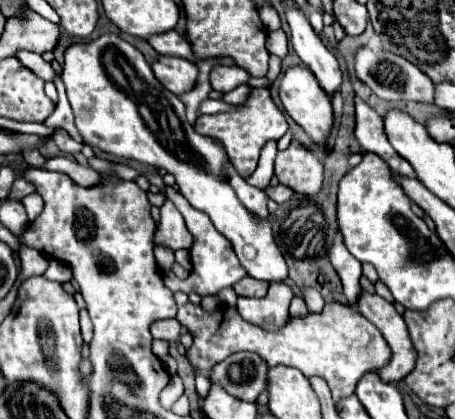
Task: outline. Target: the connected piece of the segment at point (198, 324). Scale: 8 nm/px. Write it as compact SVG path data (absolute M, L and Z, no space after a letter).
M175 293L175 301L179 307L177 321L193 335L193 345L187 349L187 359L203 375L233 353L253 351L269 367L287 365L299 369L305 377L323 377L333 393L333 401L339 401L341 397L353 395L357 381L365 373L385 367L391 357L391 349L379 329L357 313L357 309L341 303L325 303L321 313L309 311L307 317L289 317L283 329L265 331L247 323L235 307L225 303L213 313L207 313L201 305L191 303L185 293Z

